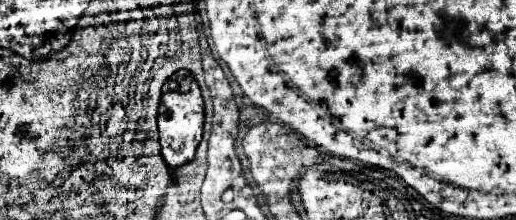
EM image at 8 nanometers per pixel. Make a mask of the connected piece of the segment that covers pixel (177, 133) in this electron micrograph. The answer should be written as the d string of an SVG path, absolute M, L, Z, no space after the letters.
M180 70L164 84L160 112L158 112L162 158L170 170L176 170L178 166L188 164L194 158L196 148L202 140L202 122L204 122L204 102L202 102L200 88L190 72Z

